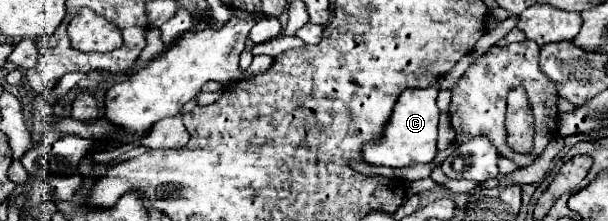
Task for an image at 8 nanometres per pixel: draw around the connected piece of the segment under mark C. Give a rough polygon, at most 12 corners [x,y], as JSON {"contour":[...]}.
{"contour":[[438,85],[406,89],[370,165],[434,161]]}

